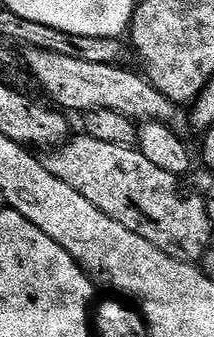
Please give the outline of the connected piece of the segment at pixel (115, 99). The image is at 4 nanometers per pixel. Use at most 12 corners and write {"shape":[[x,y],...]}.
{"shape":[[23,49],[57,109],[116,110],[190,128],[181,105],[139,71]]}

